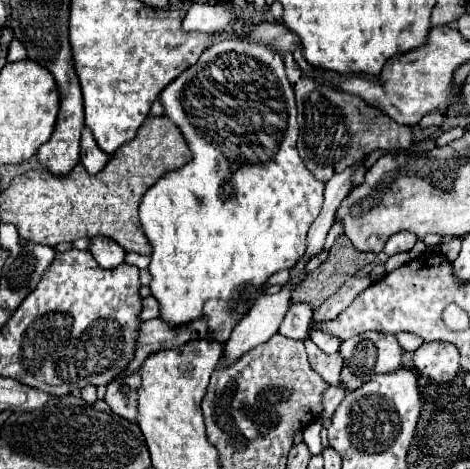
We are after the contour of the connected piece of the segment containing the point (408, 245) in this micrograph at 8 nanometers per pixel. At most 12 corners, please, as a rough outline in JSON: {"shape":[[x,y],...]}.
{"shape":[[397,232],[385,244],[385,254],[409,252],[417,238],[413,232]]}

